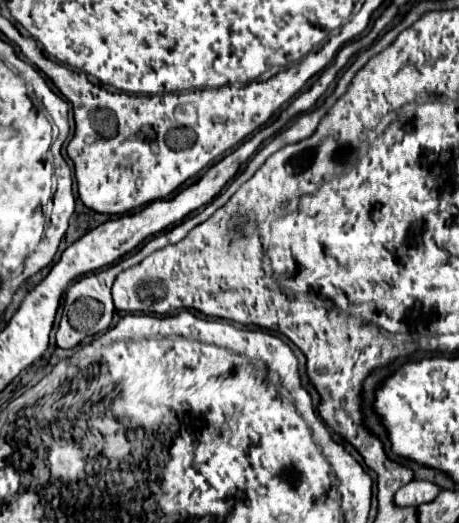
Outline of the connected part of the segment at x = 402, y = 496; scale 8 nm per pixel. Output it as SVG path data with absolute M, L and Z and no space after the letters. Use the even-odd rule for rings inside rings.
M411 480L409 484L405 484L403 488L397 490L397 494L393 496L393 502L397 506L421 506L425 502L431 502L435 496L439 494L439 486L431 484L431 482L423 482L423 480Z

